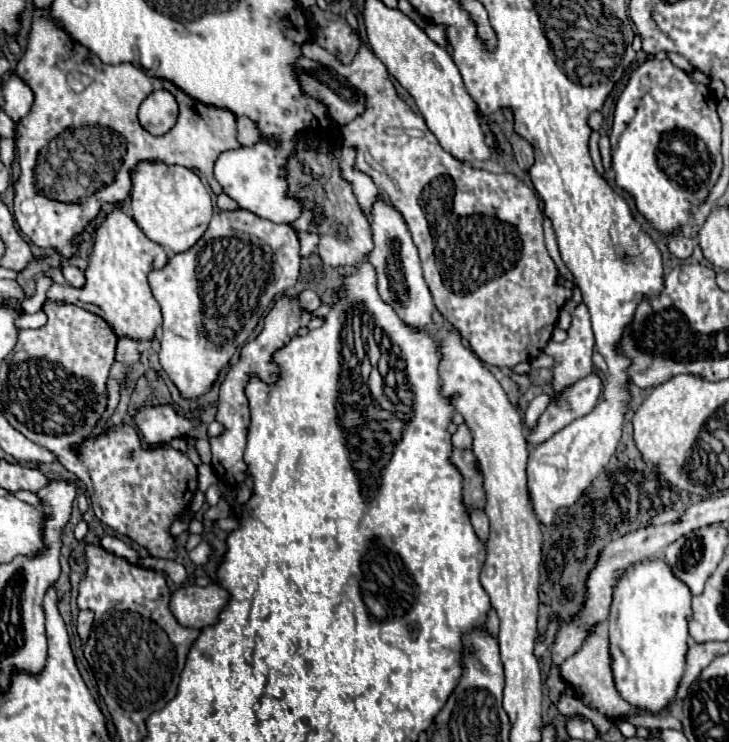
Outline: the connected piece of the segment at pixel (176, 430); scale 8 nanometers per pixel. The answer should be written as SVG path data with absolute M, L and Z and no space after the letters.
M169 406L141 408L135 416L135 422L147 444L167 444L173 438L185 436L195 426L193 420L179 416Z

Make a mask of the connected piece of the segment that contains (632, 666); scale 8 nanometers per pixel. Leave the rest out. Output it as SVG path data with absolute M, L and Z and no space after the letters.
M665 558L637 562L617 580L609 614L609 644L615 686L629 704L659 714L673 700L685 670L689 614L689 586L673 576Z

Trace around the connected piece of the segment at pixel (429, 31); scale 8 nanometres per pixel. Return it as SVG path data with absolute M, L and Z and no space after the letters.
M429 24L425 28L425 34L439 46L447 46L447 36L445 36L445 28L443 26L437 26L437 24Z

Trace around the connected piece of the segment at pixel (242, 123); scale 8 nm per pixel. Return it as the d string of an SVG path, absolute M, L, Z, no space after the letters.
M245 116L243 118L237 118L237 140L243 146L251 146L257 140L261 140L261 134L259 134L257 126L249 118L245 118Z

